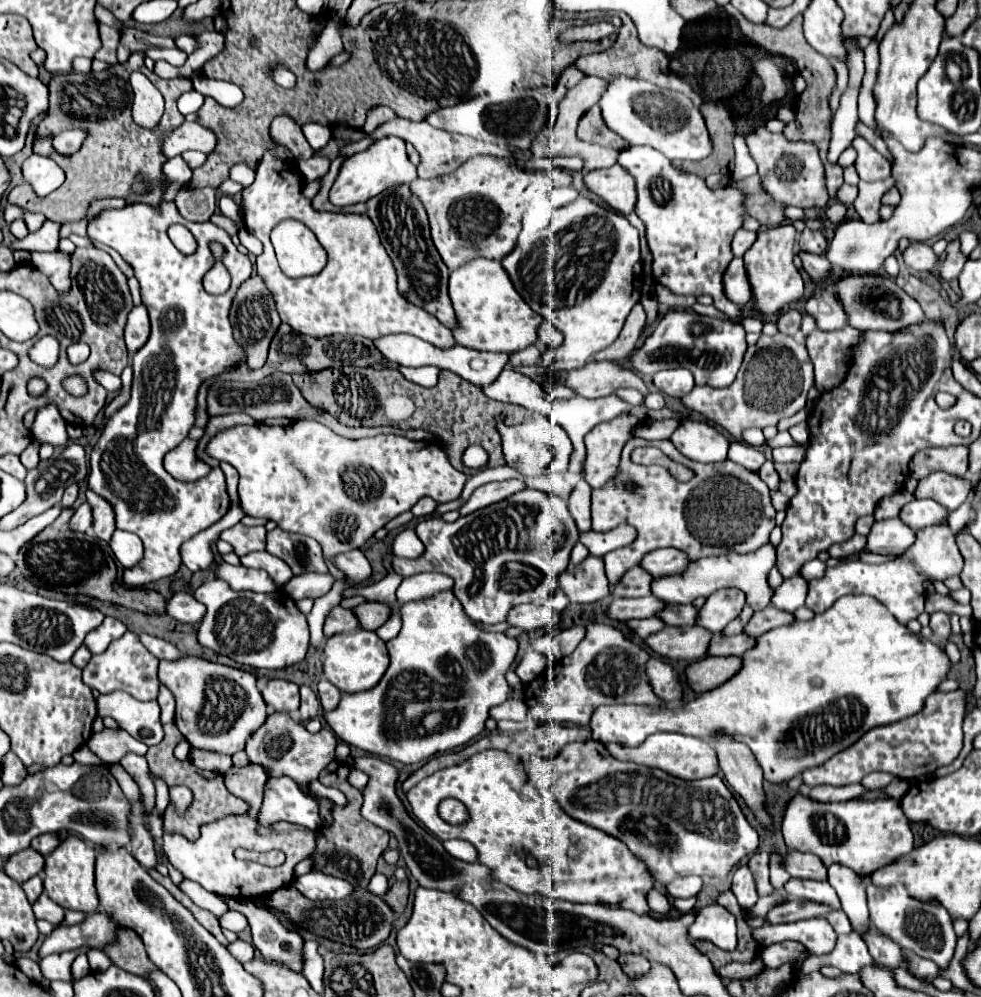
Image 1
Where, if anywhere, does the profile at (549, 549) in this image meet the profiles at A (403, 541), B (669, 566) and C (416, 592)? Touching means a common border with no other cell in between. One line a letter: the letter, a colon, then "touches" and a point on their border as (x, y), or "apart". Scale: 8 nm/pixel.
A: touches (415, 558)
B: apart
C: touches (434, 572)

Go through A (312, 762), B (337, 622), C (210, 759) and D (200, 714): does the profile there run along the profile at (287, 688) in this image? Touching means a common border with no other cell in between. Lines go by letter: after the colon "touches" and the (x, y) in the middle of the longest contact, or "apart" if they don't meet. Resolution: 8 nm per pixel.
A: touches (286, 712)
B: apart
C: apart
D: touches (262, 697)

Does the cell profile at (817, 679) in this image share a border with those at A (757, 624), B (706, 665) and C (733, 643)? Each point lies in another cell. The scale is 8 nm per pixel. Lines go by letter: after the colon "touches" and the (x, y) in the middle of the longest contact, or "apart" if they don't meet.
A: touches (776, 627)
B: touches (725, 681)
C: touches (752, 647)

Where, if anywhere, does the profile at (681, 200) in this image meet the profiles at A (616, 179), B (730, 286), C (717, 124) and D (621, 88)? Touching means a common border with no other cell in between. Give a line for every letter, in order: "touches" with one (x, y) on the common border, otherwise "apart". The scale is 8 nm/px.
A: touches (634, 180)
B: touches (723, 286)
C: touches (688, 171)
D: touches (655, 149)

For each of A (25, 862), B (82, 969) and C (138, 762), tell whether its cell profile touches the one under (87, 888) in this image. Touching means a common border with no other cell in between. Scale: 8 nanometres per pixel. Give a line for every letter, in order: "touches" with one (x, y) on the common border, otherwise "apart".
A: touches (44, 865)
B: apart
C: apart

